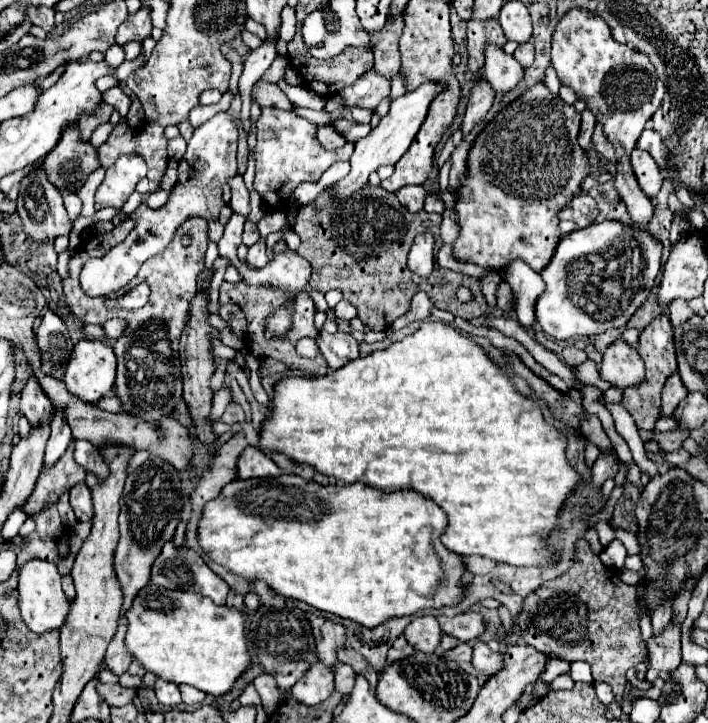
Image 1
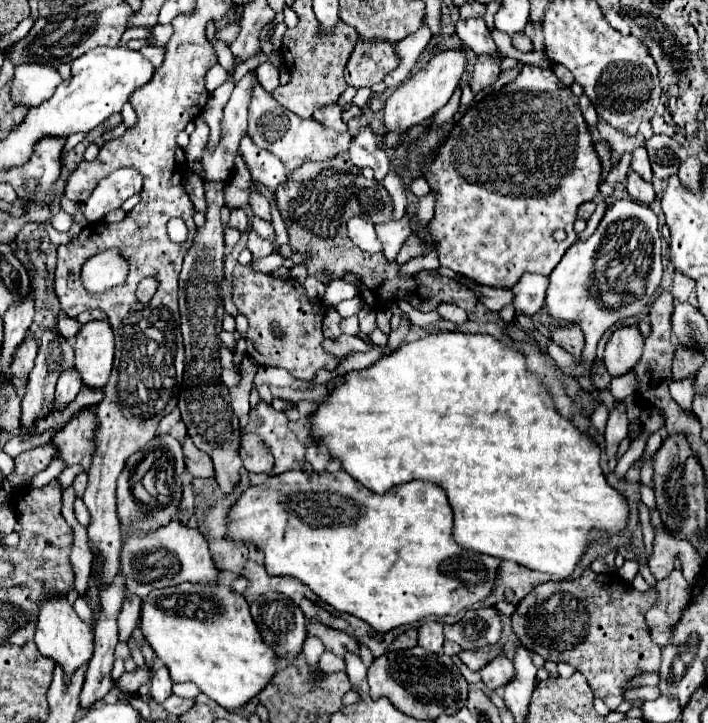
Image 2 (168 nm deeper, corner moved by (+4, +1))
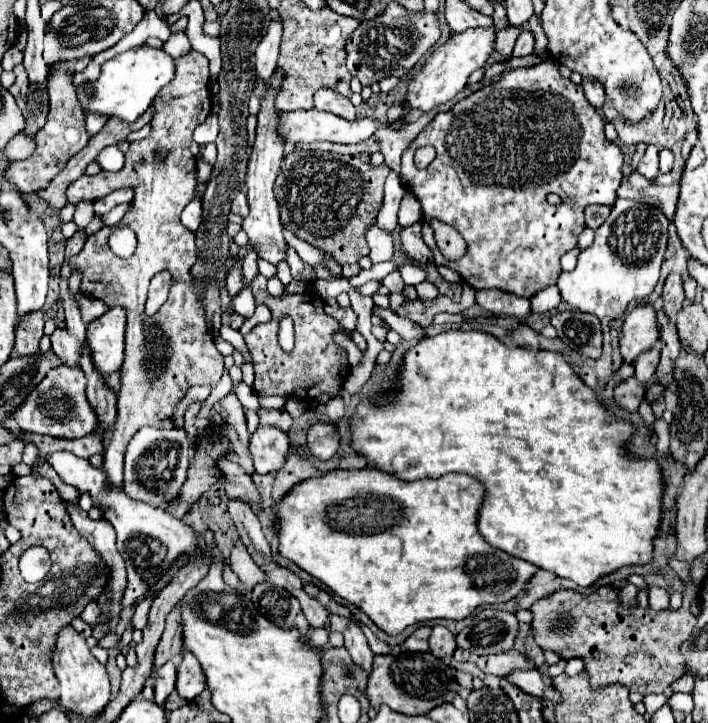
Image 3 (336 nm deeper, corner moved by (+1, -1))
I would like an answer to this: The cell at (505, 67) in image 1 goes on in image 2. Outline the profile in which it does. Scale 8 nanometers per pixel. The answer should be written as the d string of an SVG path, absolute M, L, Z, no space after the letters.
M472 18L466 22L460 20L456 26L456 34L464 42L464 46L468 46L476 54L488 54L488 56L500 54L498 46L492 40L492 34L482 18Z

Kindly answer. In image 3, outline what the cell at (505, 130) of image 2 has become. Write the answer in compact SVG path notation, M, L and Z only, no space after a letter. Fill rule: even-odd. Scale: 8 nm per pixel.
M545 60L537 66L531 66L531 68L517 68L517 70L509 70L501 76L501 80L473 92L471 96L459 100L451 110L447 112L437 112L437 116L421 130L419 138L415 138L411 142L411 146L403 152L403 158L401 158L401 184L415 194L415 198L419 200L421 204L421 210L423 210L423 240L425 244L433 250L433 256L435 256L435 264L437 266L449 266L453 270L457 270L463 280L473 286L475 290L481 290L481 288L499 288L499 290L505 290L509 294L515 294L515 296L523 296L523 298L531 298L533 294L537 294L539 290L551 286L557 282L559 274L561 274L561 256L569 250L573 250L577 246L577 236L583 232L585 228L585 218L583 218L583 210L589 206L589 204L615 204L617 200L617 188L621 184L621 178L623 178L623 152L617 144L609 142L603 134L603 120L599 116L599 112L589 104L589 100L585 98L583 94L583 88L581 84L573 84L569 78L563 78L557 70L557 62L555 60ZM419 146L433 146L437 150L437 156L435 160L427 166L427 168L417 168L415 162L413 162L413 154ZM431 220L441 220L449 226L453 226L467 242L467 252L463 258L459 260L447 260L435 246L435 238L433 238L433 228L429 226Z

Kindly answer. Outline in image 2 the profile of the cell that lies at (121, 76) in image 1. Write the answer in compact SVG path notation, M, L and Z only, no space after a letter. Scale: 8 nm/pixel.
M142 46L138 52L140 52L140 54L142 54L146 60L149 60L156 68L161 66L164 60L164 46L162 46L162 48L154 46Z

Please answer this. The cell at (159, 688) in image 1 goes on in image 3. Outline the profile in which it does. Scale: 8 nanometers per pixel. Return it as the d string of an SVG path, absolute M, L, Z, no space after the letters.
M165 662L161 668L155 670L155 702L163 706L165 698L175 690L177 666L173 662Z

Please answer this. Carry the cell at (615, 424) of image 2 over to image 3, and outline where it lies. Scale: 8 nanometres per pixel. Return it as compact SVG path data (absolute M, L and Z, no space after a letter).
M635 376L623 380L621 384L615 386L615 400L617 400L617 404L621 408L629 410L629 412L635 412L643 398L645 398L645 388L643 388L643 384Z

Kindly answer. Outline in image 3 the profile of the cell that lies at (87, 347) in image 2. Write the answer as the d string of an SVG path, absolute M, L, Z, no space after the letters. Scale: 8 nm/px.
M109 308L87 326L87 342L99 374L109 376L121 368L125 356L125 308Z

